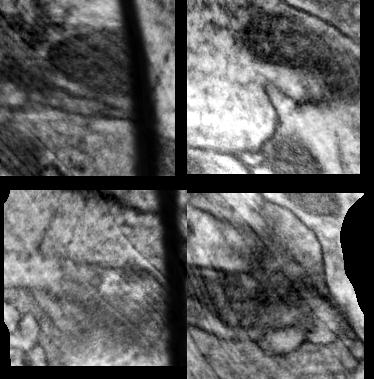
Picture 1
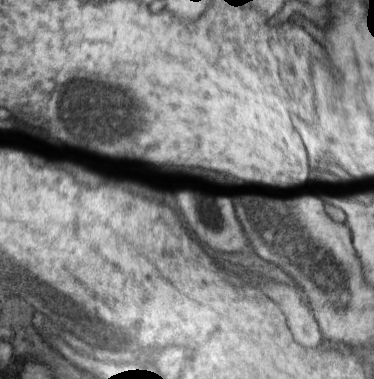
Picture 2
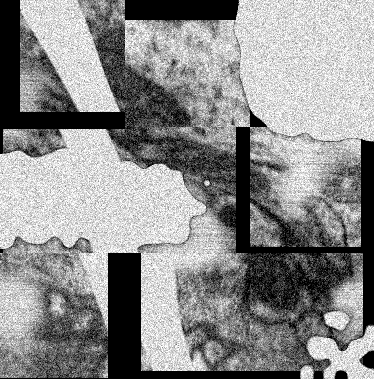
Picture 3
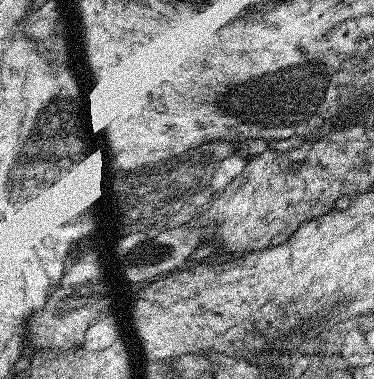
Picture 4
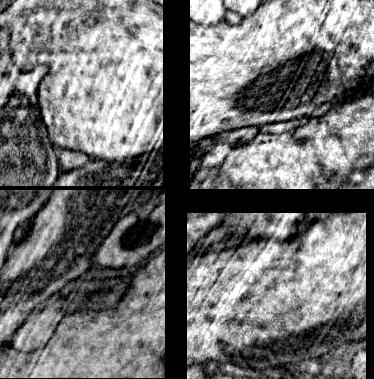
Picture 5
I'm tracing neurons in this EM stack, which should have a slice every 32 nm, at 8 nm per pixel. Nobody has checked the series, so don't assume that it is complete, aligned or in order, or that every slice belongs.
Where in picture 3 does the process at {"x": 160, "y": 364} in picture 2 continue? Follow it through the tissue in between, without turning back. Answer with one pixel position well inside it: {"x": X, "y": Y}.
{"x": 213, "y": 350}

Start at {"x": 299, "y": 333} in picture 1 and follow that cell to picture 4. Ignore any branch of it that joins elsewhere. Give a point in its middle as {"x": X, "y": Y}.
{"x": 101, "y": 335}

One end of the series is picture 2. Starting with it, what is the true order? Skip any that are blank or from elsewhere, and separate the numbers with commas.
2, 5, 4, 3, 1

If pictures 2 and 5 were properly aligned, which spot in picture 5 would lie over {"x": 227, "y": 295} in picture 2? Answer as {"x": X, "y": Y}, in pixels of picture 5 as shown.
{"x": 124, "y": 310}

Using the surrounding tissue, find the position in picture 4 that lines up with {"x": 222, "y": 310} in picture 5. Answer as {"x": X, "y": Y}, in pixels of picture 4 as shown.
{"x": 233, "y": 311}

